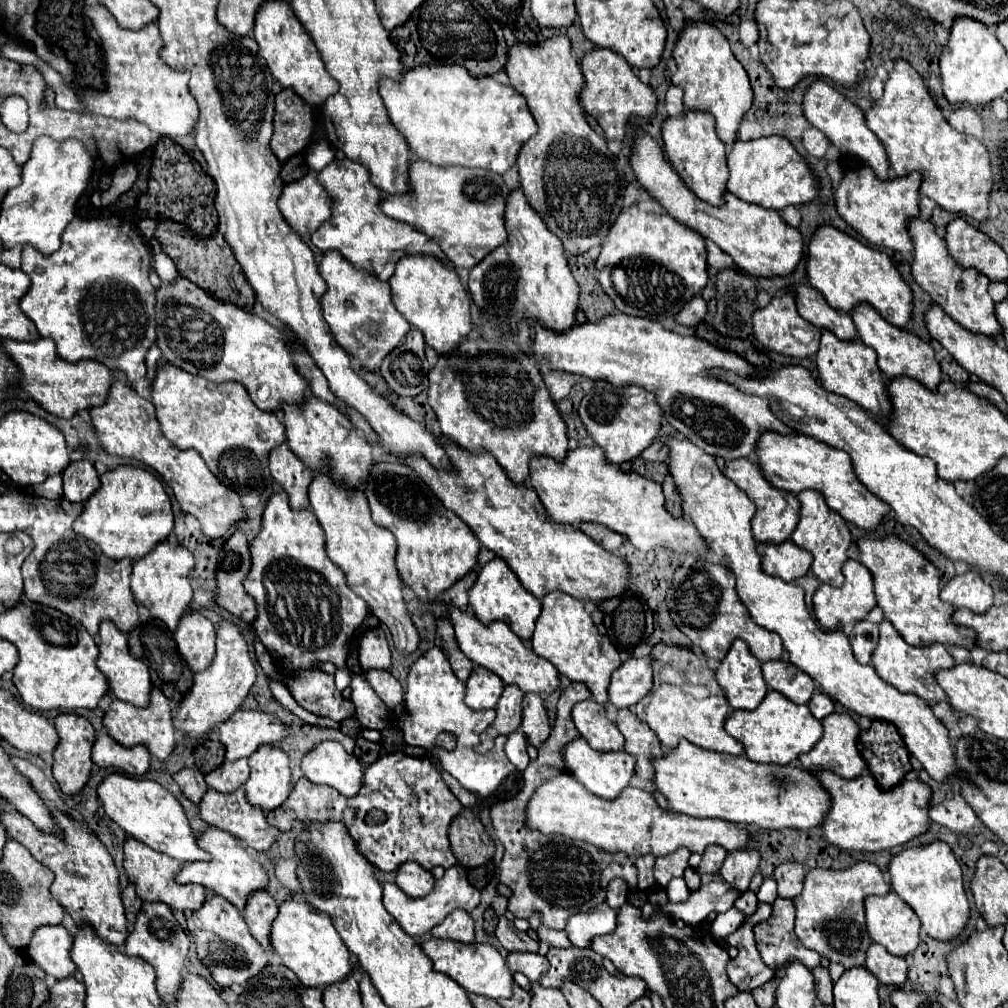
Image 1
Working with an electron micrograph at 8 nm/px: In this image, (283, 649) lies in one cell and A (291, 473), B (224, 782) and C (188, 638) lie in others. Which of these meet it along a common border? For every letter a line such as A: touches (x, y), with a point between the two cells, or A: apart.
A: touches (292, 506)
B: apart
C: apart

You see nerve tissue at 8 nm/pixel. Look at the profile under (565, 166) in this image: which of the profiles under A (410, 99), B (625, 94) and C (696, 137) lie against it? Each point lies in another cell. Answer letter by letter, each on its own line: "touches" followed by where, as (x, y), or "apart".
A: touches (531, 114)
B: touches (581, 89)
C: apart

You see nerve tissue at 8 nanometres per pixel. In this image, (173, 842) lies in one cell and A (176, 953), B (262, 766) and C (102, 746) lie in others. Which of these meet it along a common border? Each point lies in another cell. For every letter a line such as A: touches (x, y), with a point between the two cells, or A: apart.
A: apart
B: apart
C: touches (129, 773)

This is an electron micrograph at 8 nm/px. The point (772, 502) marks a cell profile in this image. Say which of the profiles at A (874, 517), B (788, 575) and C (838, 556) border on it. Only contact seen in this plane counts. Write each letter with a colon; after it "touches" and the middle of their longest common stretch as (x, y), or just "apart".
A: touches (769, 482)
B: touches (773, 543)
C: touches (798, 514)

